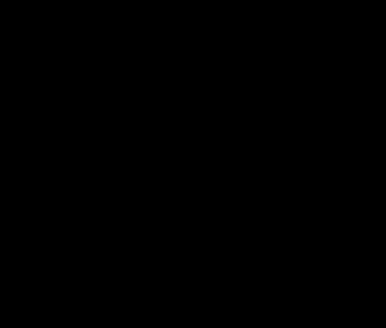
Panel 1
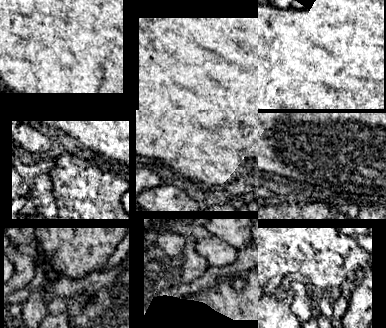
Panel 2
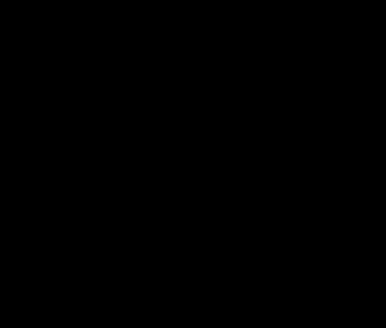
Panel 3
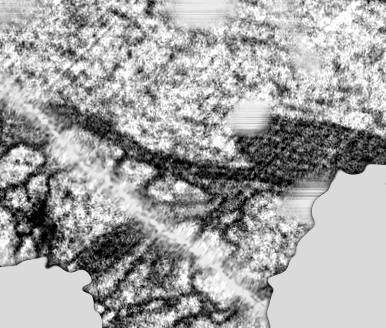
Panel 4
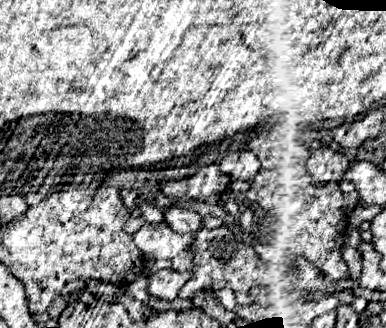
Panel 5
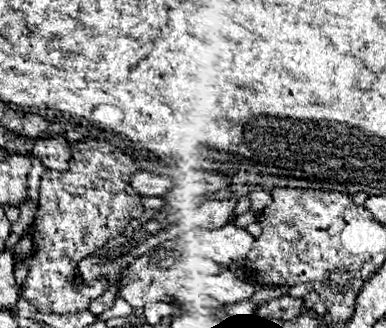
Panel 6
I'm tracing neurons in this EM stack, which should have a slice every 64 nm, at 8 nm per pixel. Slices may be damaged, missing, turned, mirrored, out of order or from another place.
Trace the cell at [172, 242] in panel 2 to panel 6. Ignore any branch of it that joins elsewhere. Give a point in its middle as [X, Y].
[211, 216]

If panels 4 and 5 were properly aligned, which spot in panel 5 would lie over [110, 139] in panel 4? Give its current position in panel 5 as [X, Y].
[266, 133]

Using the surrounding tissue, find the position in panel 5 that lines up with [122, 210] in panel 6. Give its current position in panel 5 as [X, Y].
[264, 192]

